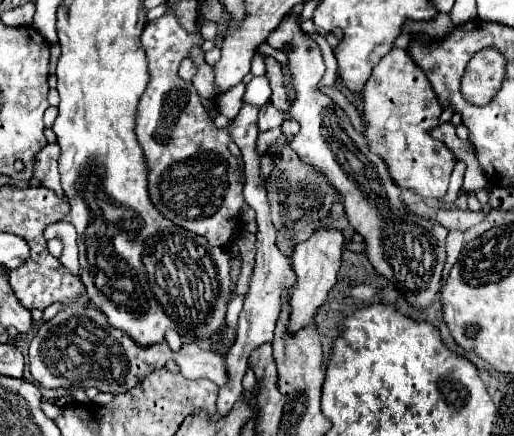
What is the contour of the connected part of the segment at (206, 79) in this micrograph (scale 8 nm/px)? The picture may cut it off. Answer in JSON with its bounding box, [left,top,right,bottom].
[189,47,217,101]

